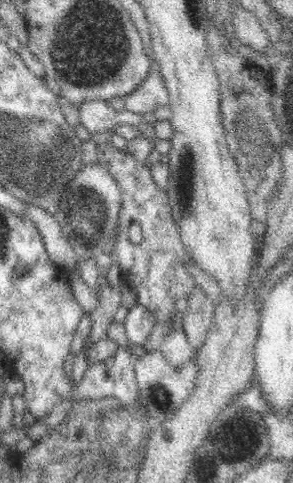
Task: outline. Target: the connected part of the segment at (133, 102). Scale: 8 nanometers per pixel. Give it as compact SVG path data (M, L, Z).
M149 71L137 89L120 97L122 109L151 117L158 108L168 106L168 91L161 77L160 73Z

